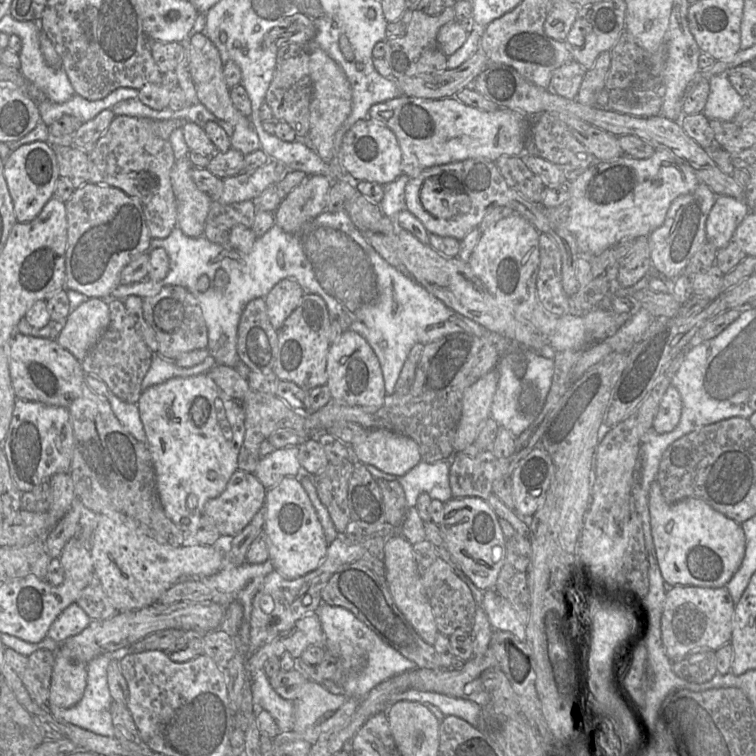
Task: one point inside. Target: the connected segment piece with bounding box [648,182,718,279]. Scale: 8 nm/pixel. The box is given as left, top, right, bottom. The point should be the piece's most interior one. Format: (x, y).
(672, 245)

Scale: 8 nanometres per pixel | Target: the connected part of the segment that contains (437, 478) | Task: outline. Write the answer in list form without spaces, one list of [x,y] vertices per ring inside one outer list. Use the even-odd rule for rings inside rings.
[[[420,461],[403,476],[388,474],[371,464],[365,464],[376,479],[398,481],[405,491],[408,508],[415,507],[419,496],[427,493],[432,500],[445,503],[453,498],[449,484],[450,461],[428,463]]]

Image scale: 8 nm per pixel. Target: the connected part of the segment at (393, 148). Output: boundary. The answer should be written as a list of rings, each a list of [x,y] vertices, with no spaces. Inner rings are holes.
[[[371,118],[356,122],[346,133],[340,150],[340,160],[343,168],[357,181],[386,185],[403,174],[402,151],[396,135],[386,125]]]

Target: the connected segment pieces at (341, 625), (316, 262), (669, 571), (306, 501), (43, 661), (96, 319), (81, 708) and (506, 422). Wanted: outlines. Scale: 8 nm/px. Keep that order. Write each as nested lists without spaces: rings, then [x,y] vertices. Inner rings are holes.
[[[322,603],[315,614],[321,623],[326,637],[325,646],[332,652],[339,653],[342,660],[366,657],[364,669],[356,678],[347,678],[343,686],[345,695],[361,701],[380,683],[404,672],[419,669],[411,660],[387,645],[374,631],[360,621],[350,611],[342,607]]]
[[[345,209],[335,213],[325,211],[303,224],[295,234],[289,234],[275,224],[262,237],[256,239],[252,251],[248,254],[232,247],[214,244],[204,236],[188,237],[179,227],[175,227],[167,238],[152,238],[150,246],[151,249],[162,248],[167,252],[169,257],[167,276],[163,280],[119,285],[112,291],[110,297],[118,300],[124,300],[130,295],[140,298],[150,297],[159,293],[166,285],[186,288],[197,299],[202,310],[208,329],[207,350],[210,357],[198,365],[180,367],[173,360],[164,359],[161,355],[154,354],[151,366],[141,383],[143,390],[172,378],[207,374],[216,364],[234,368],[239,375],[247,378],[251,370],[240,361],[237,354],[237,334],[241,315],[251,300],[265,298],[271,289],[285,278],[297,281],[304,294],[319,295],[325,301],[332,321],[337,321],[343,331],[355,331],[367,340],[379,359],[387,394],[394,394],[403,365],[416,343],[426,345],[458,332],[481,337],[488,331],[484,326],[448,308],[421,284],[404,275],[383,259],[354,225]]]
[[[657,481],[649,489],[649,515],[656,559],[664,581],[671,586],[725,587],[745,555],[745,534],[740,524],[701,499],[668,503]]]
[[[286,476],[276,486],[267,489],[263,535],[269,552],[268,561],[286,579],[296,579],[315,570],[327,552],[327,541],[316,510],[298,477]]]
[[[5,649],[4,659],[15,672],[28,694],[38,705],[48,704],[55,653],[38,650],[29,656]]]
[[[90,298],[72,310],[57,336],[61,347],[80,362],[96,344],[110,322],[107,299]]]
[[[118,650],[112,653],[101,654],[87,664],[87,685],[82,699],[70,708],[59,708],[49,705],[49,712],[59,721],[65,721],[95,734],[105,737],[114,737],[111,704],[113,702],[108,686],[108,666],[112,660],[120,660],[126,654],[133,654],[128,650]]]
[[[525,350],[524,354],[527,360],[527,370],[522,377],[518,377],[512,369],[514,354],[504,355],[497,364],[499,380],[490,409],[490,418],[499,427],[509,430],[515,437],[520,436],[542,411],[552,384],[554,371],[552,358],[534,350]]]

